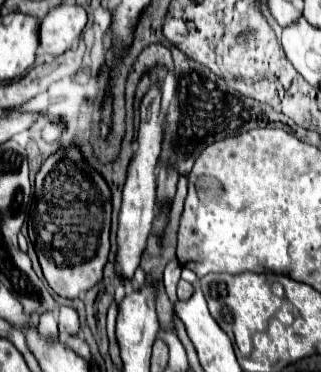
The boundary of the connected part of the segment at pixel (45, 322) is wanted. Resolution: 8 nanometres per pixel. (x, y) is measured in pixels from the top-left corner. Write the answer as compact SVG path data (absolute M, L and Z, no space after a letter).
M53 314L41 316L41 320L39 320L39 334L41 334L43 338L47 338L49 342L57 338L59 330L57 330L57 318L55 318Z

